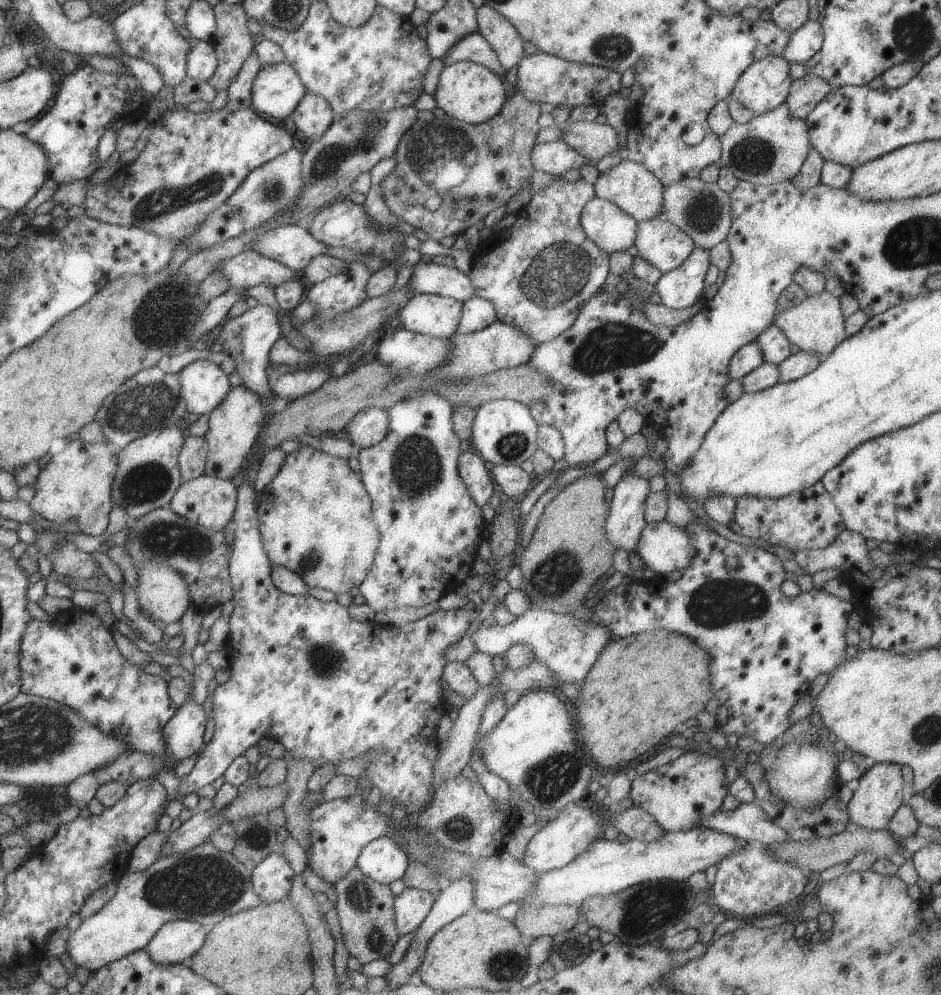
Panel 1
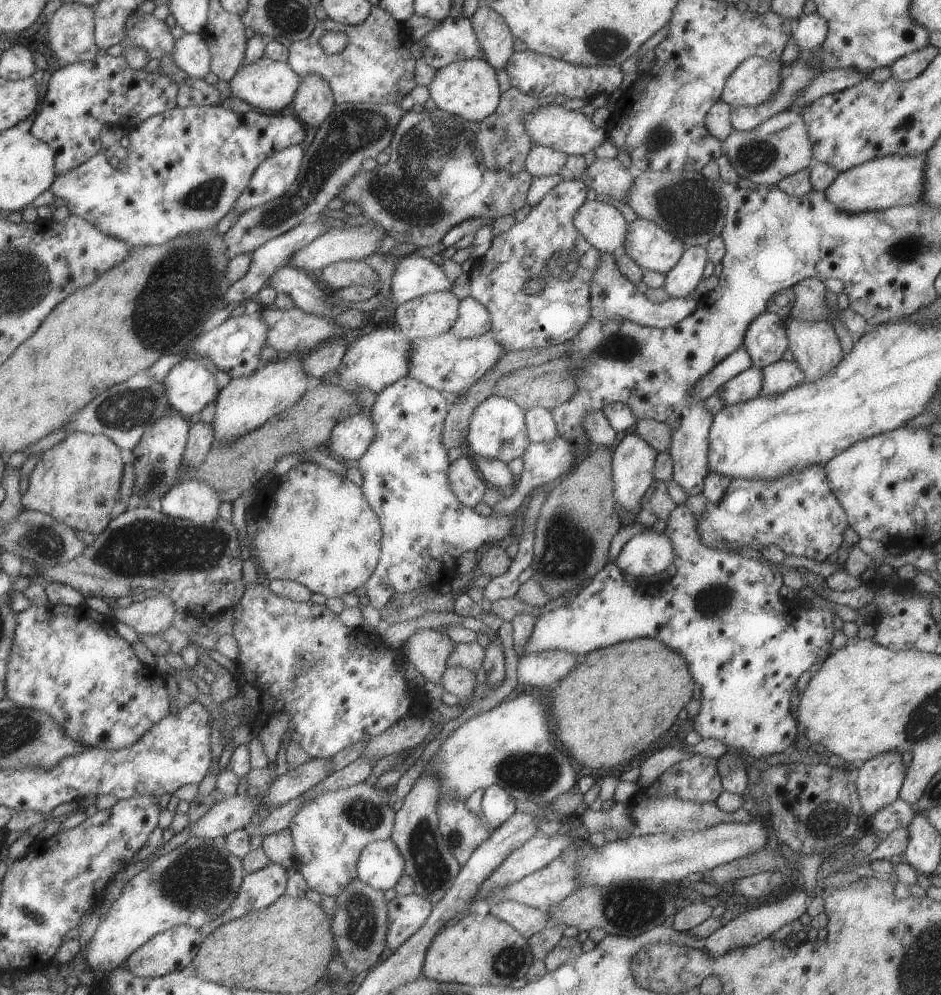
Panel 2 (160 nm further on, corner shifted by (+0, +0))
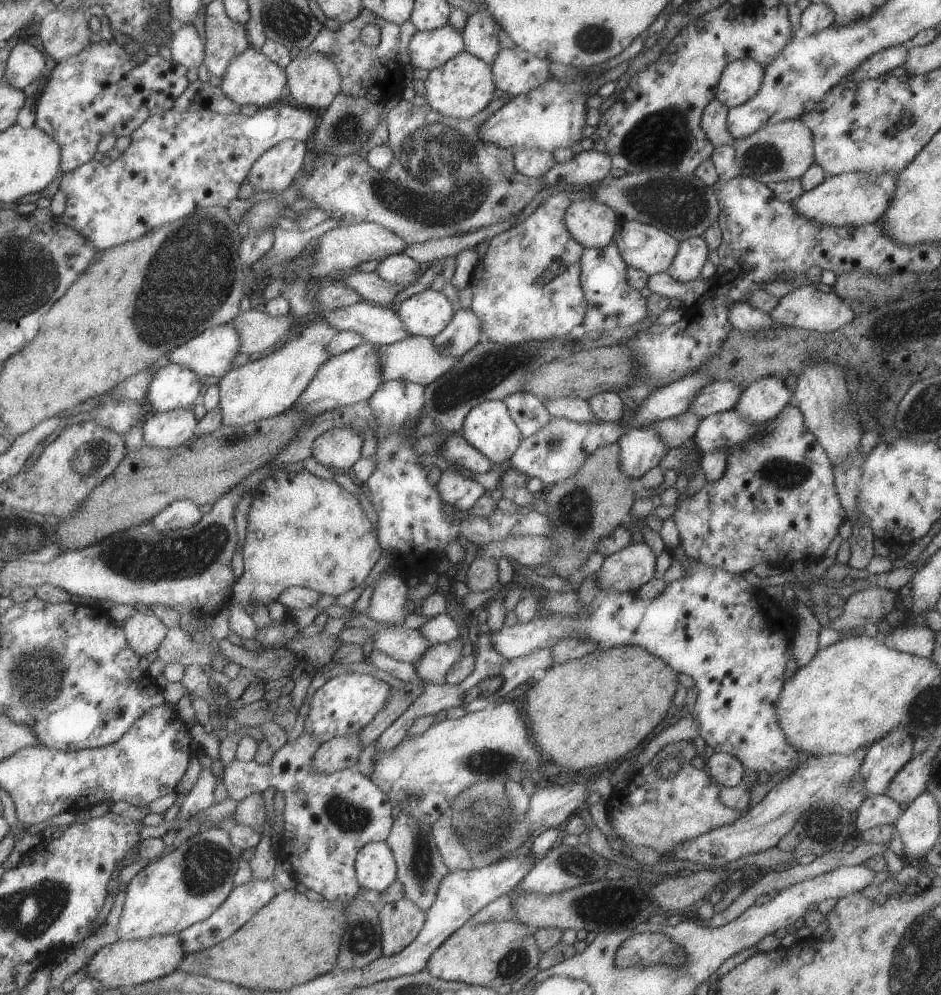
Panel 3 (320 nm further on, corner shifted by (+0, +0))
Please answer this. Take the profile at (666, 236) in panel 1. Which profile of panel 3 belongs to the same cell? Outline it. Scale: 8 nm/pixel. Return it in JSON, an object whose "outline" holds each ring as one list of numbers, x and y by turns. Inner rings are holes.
{"outline":[[620,220,612,240,628,267,645,274,665,273,678,249,678,240,653,225]]}

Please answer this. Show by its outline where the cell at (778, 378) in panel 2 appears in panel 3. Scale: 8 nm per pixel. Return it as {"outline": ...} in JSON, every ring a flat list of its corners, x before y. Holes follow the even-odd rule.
{"outline":[[763,377,746,386,731,409,751,425,767,423,787,405,789,396,782,379]]}

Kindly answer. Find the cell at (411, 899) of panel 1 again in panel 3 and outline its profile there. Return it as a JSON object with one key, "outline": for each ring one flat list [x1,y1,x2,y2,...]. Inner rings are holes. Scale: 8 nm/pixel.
{"outline":[[407,899,383,904,378,909,383,956,391,956,403,950,421,930,425,915]]}

